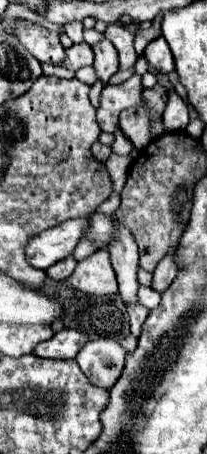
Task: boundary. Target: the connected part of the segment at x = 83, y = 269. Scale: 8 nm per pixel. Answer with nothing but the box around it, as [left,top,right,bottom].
[67,248,117,294]

